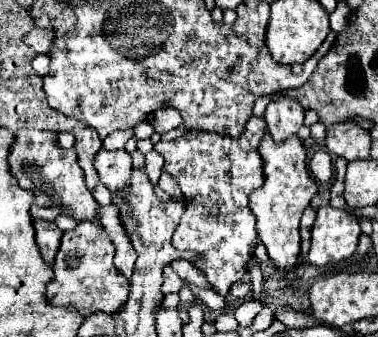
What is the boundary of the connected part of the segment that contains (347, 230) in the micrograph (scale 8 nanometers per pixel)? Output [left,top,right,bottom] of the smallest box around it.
[307,206,359,266]

